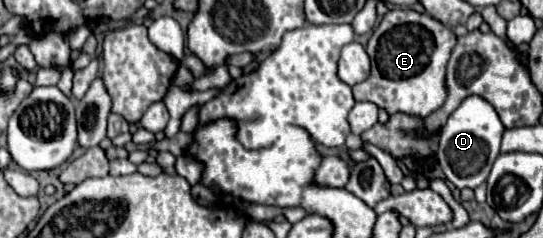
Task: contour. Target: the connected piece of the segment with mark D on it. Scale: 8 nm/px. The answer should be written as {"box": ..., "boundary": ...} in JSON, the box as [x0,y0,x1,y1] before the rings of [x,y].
{"box":[437,96,505,188],"boundary":[[[469,96],[461,102],[461,106],[449,116],[445,126],[439,134],[439,146],[437,146],[437,160],[447,176],[457,188],[477,188],[483,184],[491,172],[491,166],[495,158],[499,156],[501,146],[501,134],[505,126],[501,126],[501,120],[489,102],[481,96]]]}

